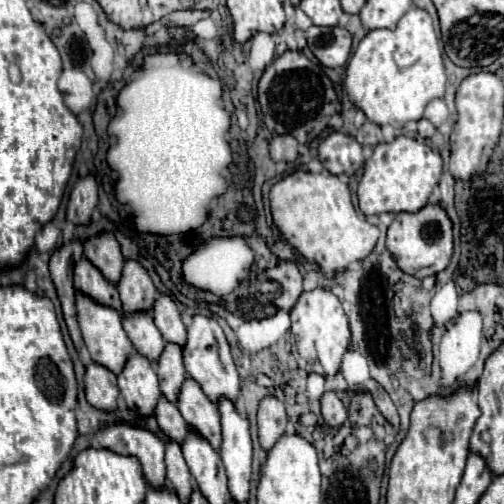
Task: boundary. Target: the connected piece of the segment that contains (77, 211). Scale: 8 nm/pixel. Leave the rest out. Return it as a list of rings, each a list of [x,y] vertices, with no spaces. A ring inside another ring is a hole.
[[[92,176],[80,178],[72,192],[70,192],[70,200],[68,200],[68,210],[66,210],[66,218],[74,224],[86,226],[90,224],[90,216],[94,212],[98,204],[98,186],[96,180]]]

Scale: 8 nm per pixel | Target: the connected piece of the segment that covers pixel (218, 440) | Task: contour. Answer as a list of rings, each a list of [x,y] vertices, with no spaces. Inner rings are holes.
[[[186,378],[176,406],[182,418],[186,420],[186,424],[194,426],[194,430],[198,430],[198,434],[202,434],[202,438],[206,438],[210,446],[214,446],[214,450],[220,450],[220,444],[222,444],[220,412],[218,412],[218,406],[204,396],[198,382],[194,382],[192,378]]]

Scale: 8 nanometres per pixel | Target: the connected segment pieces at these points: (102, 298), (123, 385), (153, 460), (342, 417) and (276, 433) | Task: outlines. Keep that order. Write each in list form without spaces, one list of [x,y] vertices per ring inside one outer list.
[[[82,258],[74,268],[74,286],[78,292],[86,294],[94,302],[120,310],[120,296],[116,286],[106,282],[100,270],[94,264],[90,264],[86,258]]]
[[[132,354],[118,376],[118,388],[126,400],[126,406],[138,412],[142,418],[154,414],[154,408],[160,398],[158,378],[152,364],[140,356]]]
[[[116,424],[100,430],[90,444],[94,448],[114,450],[114,454],[136,456],[148,486],[166,486],[164,444],[152,432],[128,424]]]
[[[326,392],[322,396],[320,404],[322,404],[322,418],[328,426],[336,428],[336,426],[342,426],[346,422],[348,414],[346,414],[346,408],[336,392]]]
[[[274,396],[264,398],[258,408],[260,446],[268,452],[274,446],[274,442],[278,442],[278,438],[286,434],[286,428],[288,428],[288,416],[284,410],[284,402]]]

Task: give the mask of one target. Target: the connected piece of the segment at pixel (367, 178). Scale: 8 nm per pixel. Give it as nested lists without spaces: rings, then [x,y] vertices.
[[[398,136],[394,142],[378,144],[370,160],[366,160],[362,180],[358,184],[358,202],[364,216],[382,212],[418,212],[426,206],[428,196],[442,176],[442,158],[428,144],[414,138]]]

